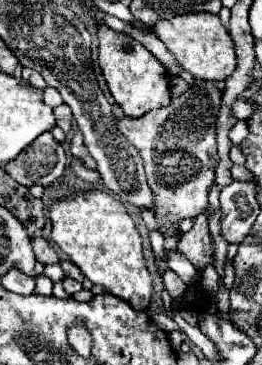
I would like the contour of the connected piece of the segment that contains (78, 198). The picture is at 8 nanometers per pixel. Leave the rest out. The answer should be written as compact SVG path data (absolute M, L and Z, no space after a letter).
M104 191L76 193L66 201L54 203L50 219L52 241L94 285L100 285L110 295L128 301L138 313L148 311L152 301L152 275L146 269L140 233L120 199Z

